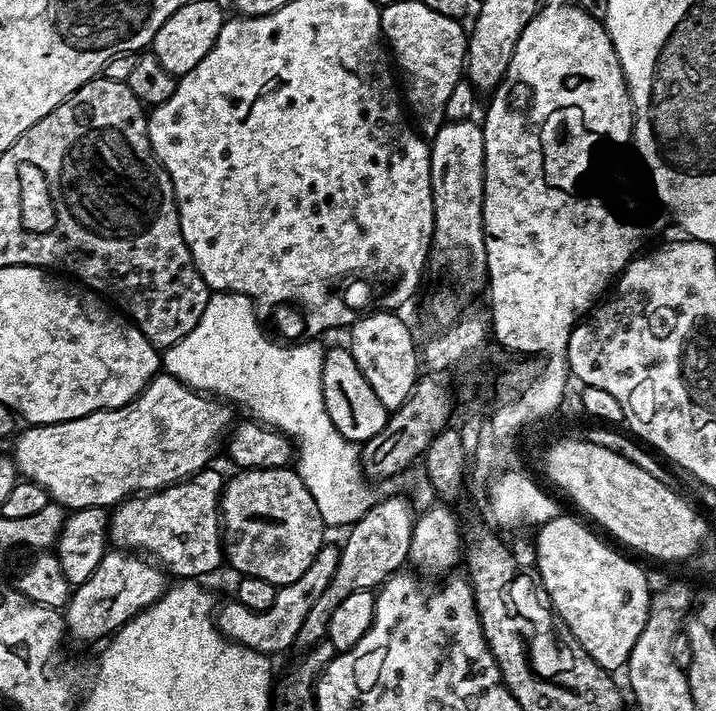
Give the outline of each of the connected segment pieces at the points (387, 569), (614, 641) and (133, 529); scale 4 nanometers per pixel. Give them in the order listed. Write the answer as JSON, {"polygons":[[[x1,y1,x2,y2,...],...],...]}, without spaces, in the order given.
{"polygons":[[[404,496,377,499,376,505,366,510,359,522,347,529,348,537,345,538,344,544,339,545,338,570,334,570,334,578,330,578,330,586,322,590,318,602,310,606,310,614,306,614,306,619,296,635,297,649,311,650,316,645,325,643,330,617,344,599,350,598,350,594,379,589,381,584,386,583,392,575,409,563,410,538,414,534,417,518,417,513,412,512,413,501,409,500]],[[561,514,550,522,539,525,536,536,536,568,539,583,542,585,548,603,552,605,557,616,572,633,574,638,606,671,615,673,616,668,623,669,627,665,630,654,634,650,634,642,638,642,638,634,646,626,650,591,648,592,648,576,632,560,627,560,620,552,615,552,607,539,599,540,587,523,579,524,572,516]],[[209,466,168,488,120,501,108,518,109,541,117,549,147,554,176,578,204,578,200,576,218,571,220,564,222,568,225,563,220,493,224,491,226,476,214,469]]]}

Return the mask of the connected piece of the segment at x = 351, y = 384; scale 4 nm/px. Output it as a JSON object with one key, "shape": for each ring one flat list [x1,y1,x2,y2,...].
{"shape":[[347,346,329,347,325,351,322,362,322,398,326,402,326,414,330,414,330,422,334,422,334,430,338,430,342,438,358,445,379,436,388,425,390,410,382,406,378,394,374,394,374,386,366,382,366,374,358,370,358,362,354,362,354,354]]}

